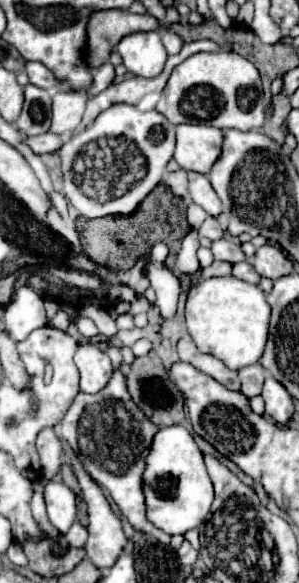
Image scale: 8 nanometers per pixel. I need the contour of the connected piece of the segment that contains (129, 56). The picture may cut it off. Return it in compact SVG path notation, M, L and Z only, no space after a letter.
M158 31L130 33L116 45L116 51L122 55L124 67L140 77L156 77L168 57Z

